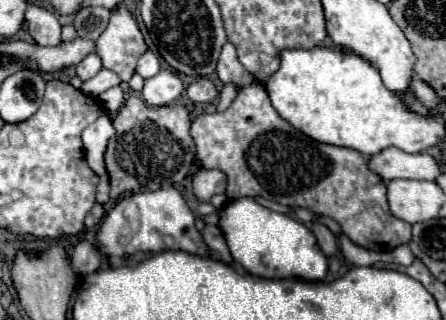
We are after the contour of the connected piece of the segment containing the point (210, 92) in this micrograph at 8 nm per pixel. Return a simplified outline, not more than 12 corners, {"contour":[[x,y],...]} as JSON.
{"contour":[[208,78],[190,82],[186,94],[192,102],[210,104],[216,88]]}

